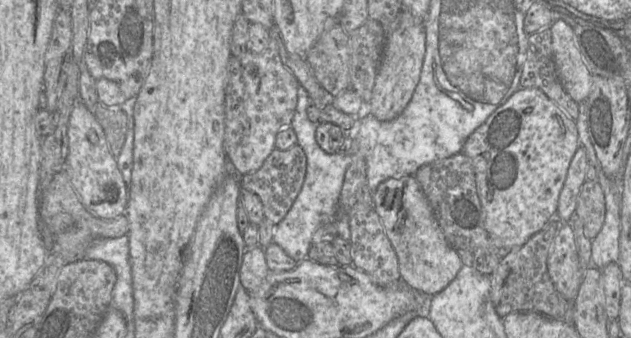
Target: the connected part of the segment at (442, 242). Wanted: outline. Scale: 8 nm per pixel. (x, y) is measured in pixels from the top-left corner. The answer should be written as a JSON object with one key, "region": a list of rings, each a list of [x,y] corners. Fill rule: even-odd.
{"region":[[[408,175],[383,181],[372,199],[373,208],[398,257],[400,279],[423,295],[433,296],[443,290],[456,277],[463,262],[447,242],[415,177]]]}

